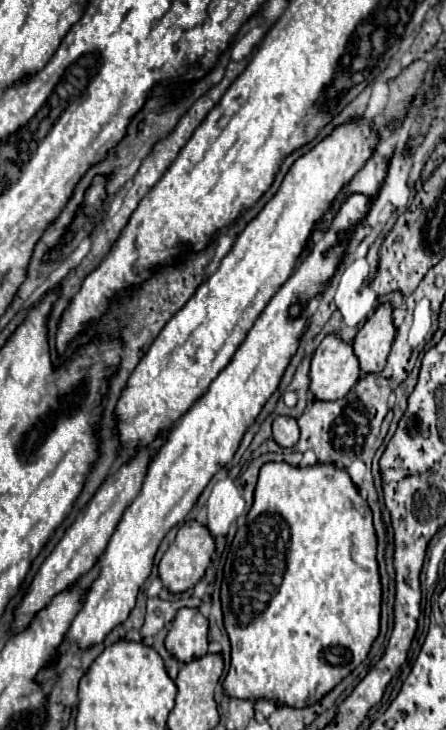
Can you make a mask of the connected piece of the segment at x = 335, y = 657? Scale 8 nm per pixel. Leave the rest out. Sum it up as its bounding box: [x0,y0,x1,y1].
[220,463,380,707]

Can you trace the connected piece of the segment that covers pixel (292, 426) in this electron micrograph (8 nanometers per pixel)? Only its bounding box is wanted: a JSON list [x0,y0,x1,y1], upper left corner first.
[272,417,300,449]

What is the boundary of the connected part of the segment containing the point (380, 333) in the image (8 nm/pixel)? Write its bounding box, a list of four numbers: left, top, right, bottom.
[352,303,396,373]

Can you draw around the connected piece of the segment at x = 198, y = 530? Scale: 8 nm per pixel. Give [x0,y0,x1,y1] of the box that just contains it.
[158,519,214,595]

